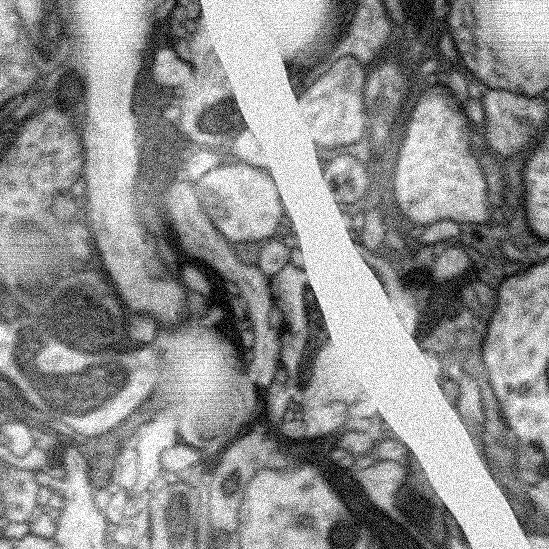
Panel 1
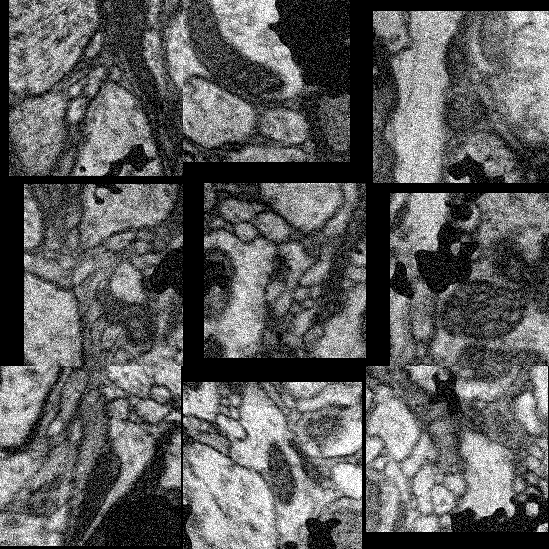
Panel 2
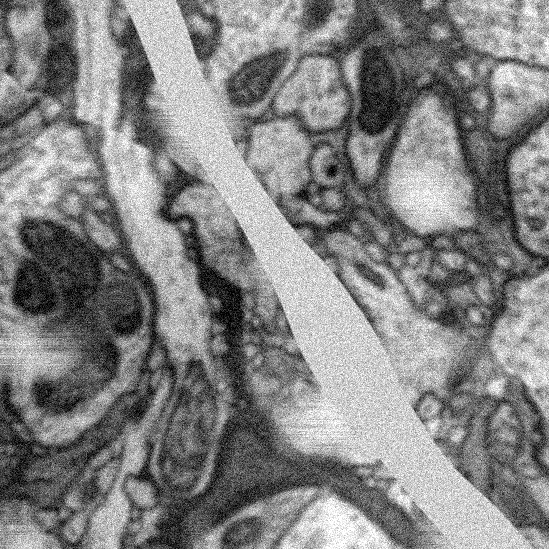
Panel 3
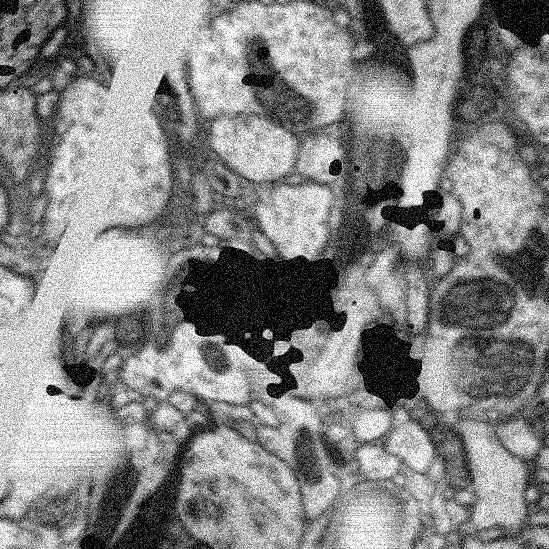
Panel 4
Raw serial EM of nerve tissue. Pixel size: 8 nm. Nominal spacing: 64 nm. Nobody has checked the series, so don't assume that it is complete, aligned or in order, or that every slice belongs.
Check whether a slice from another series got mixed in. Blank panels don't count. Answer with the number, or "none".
none

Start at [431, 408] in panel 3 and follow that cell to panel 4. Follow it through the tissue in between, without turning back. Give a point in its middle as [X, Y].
[182, 401]

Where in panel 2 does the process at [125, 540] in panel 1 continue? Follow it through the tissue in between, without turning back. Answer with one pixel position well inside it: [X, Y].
[424, 527]

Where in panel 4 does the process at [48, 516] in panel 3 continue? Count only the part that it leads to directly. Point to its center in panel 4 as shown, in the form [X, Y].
[465, 497]

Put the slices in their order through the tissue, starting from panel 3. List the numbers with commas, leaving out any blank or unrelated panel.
3, 1, 2, 4

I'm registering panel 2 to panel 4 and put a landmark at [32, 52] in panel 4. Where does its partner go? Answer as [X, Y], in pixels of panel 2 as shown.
[70, 56]

